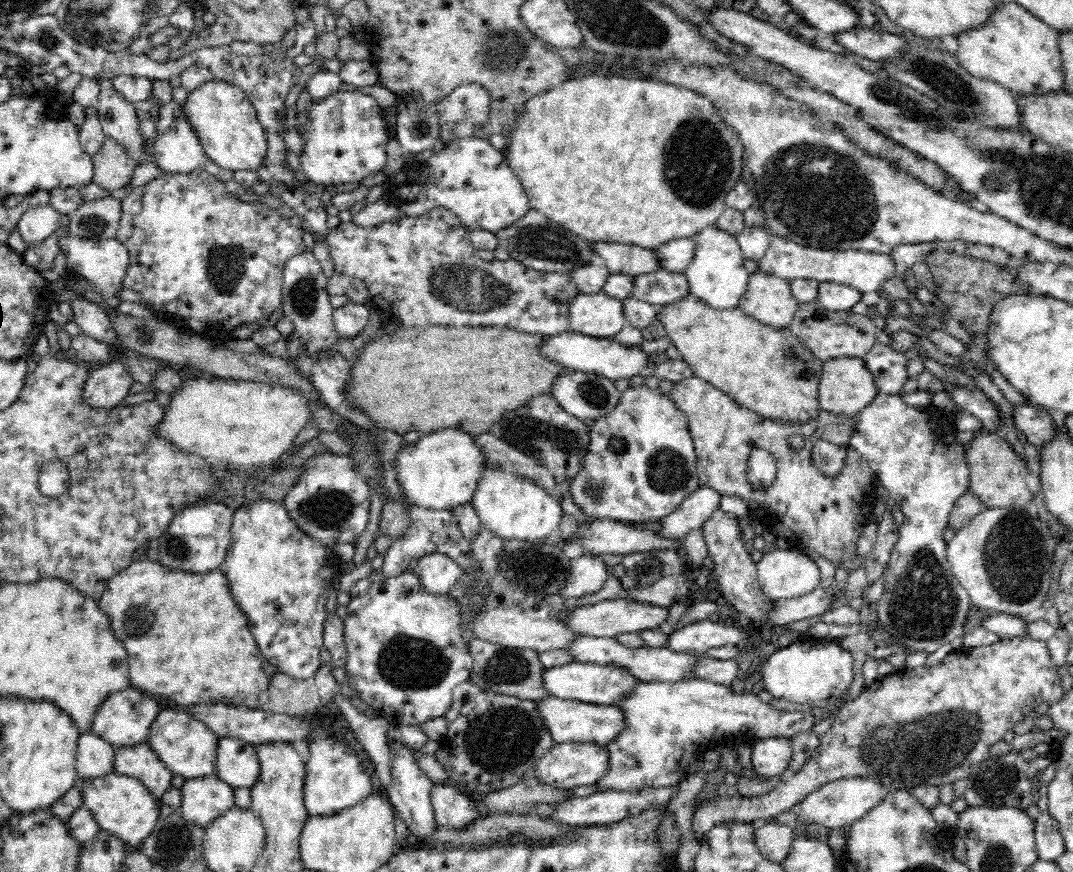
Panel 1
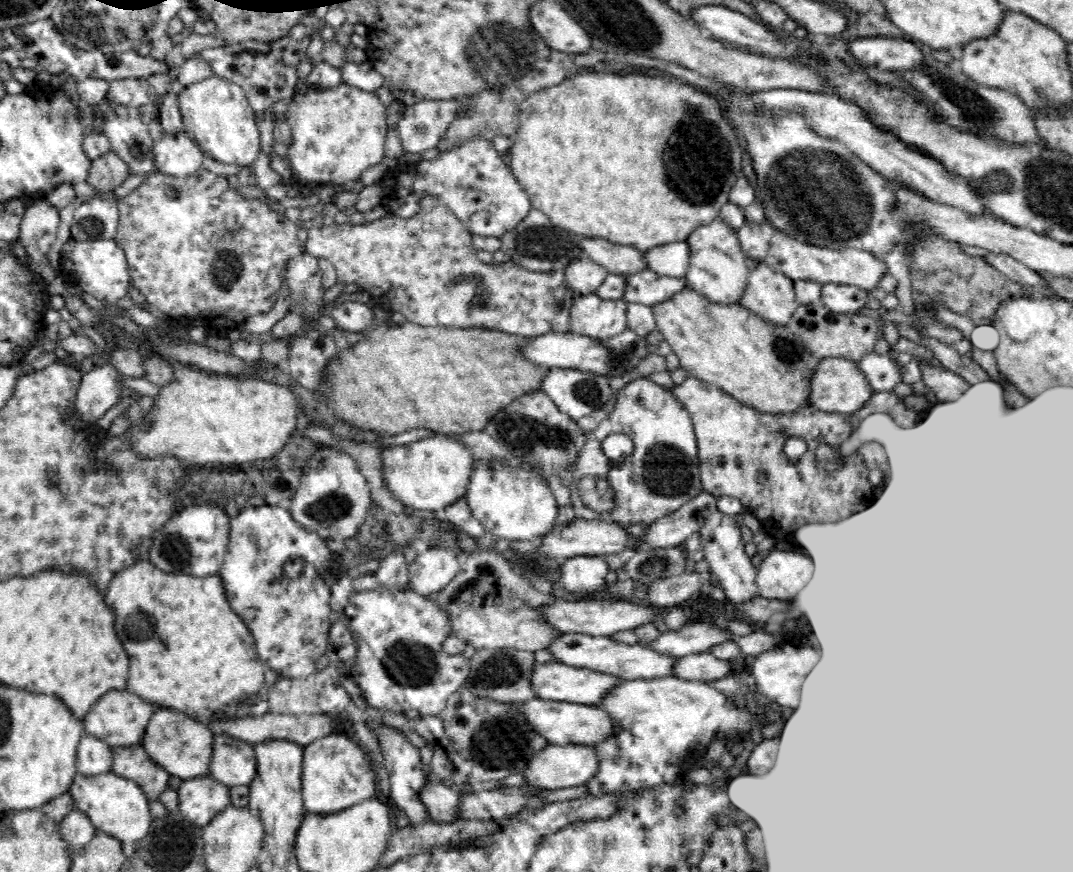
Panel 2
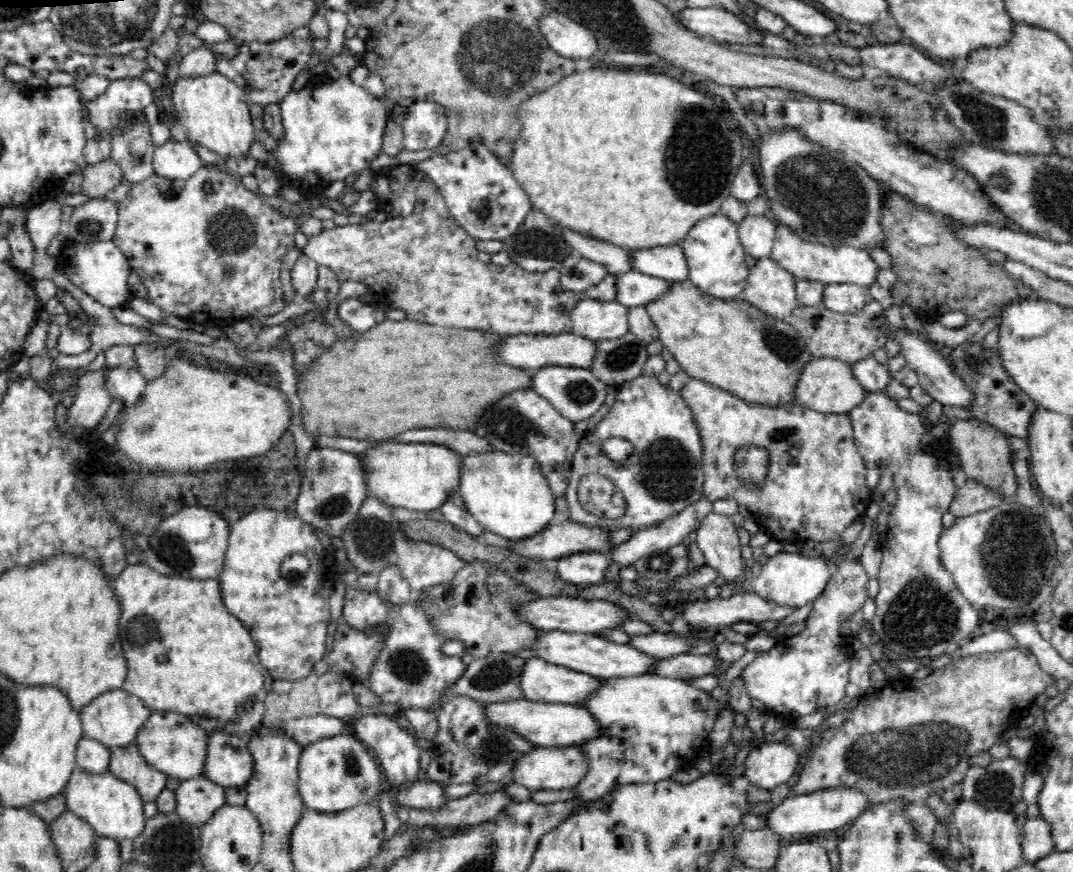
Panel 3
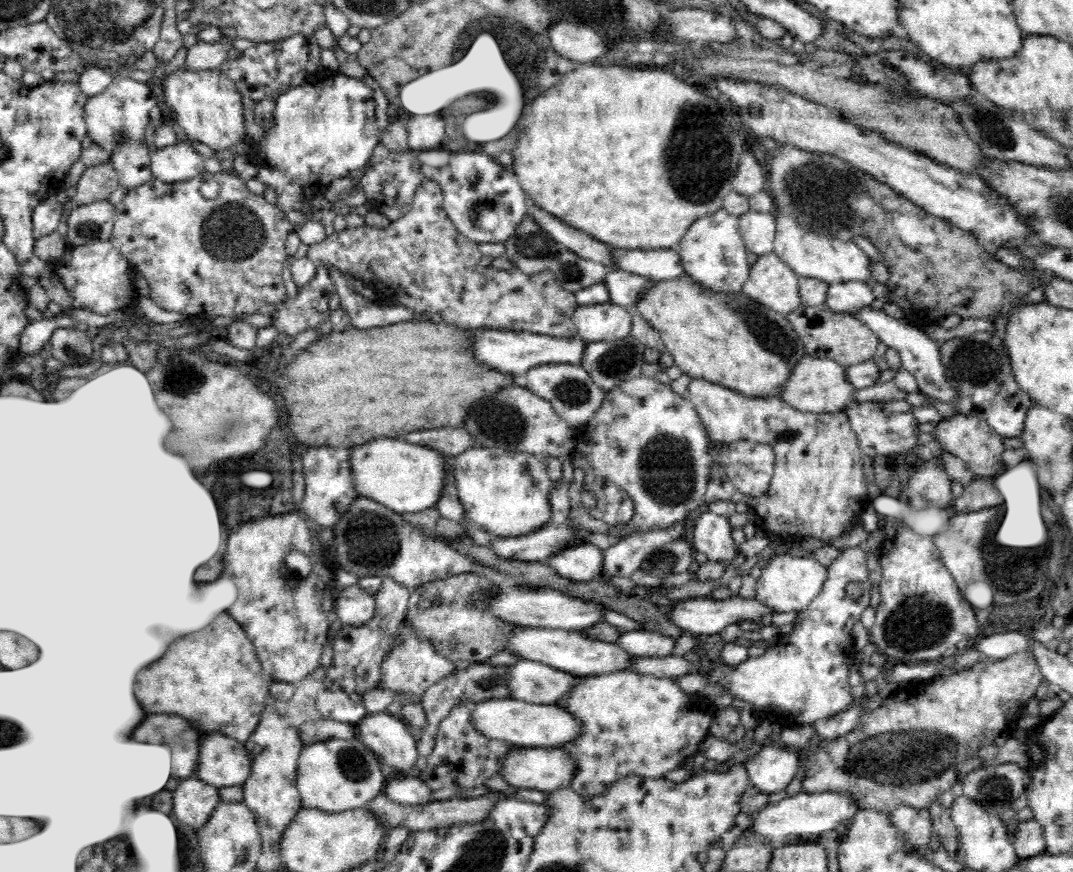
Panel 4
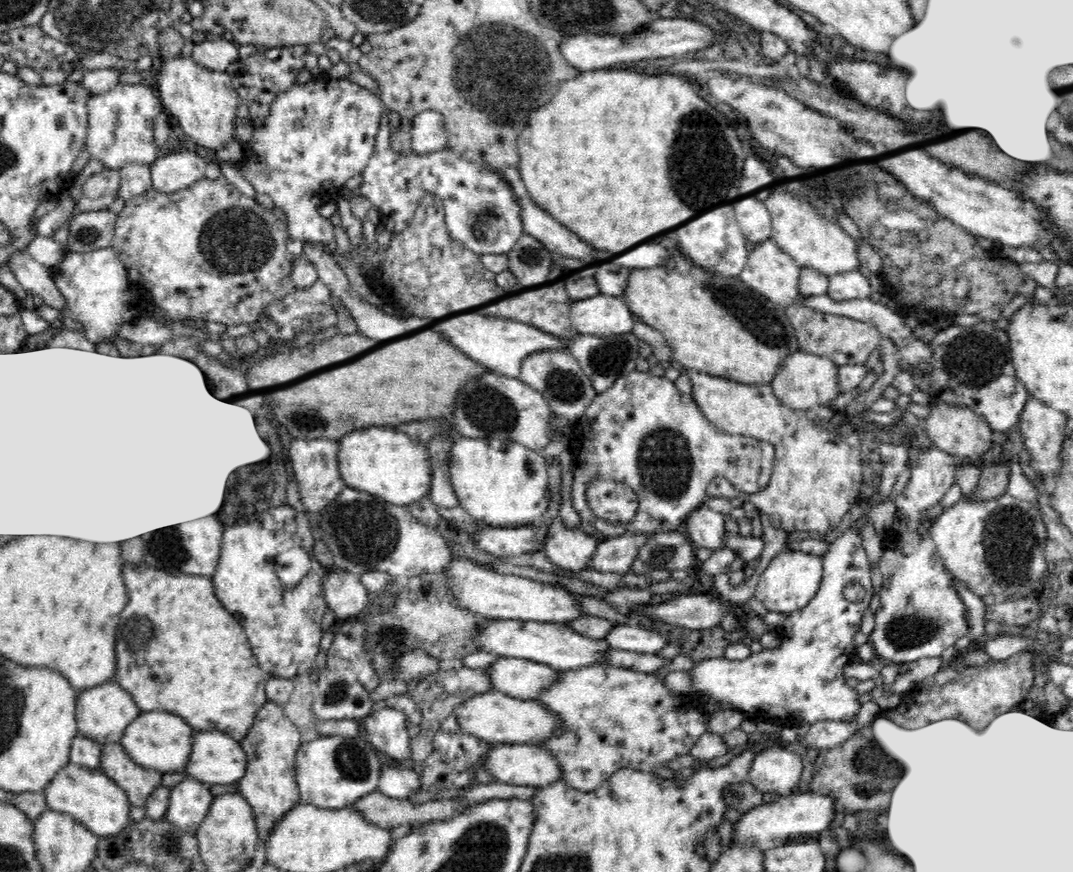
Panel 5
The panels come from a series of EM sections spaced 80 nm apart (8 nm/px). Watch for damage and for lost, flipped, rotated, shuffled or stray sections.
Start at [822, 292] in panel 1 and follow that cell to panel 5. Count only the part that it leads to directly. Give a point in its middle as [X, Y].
[852, 286]

